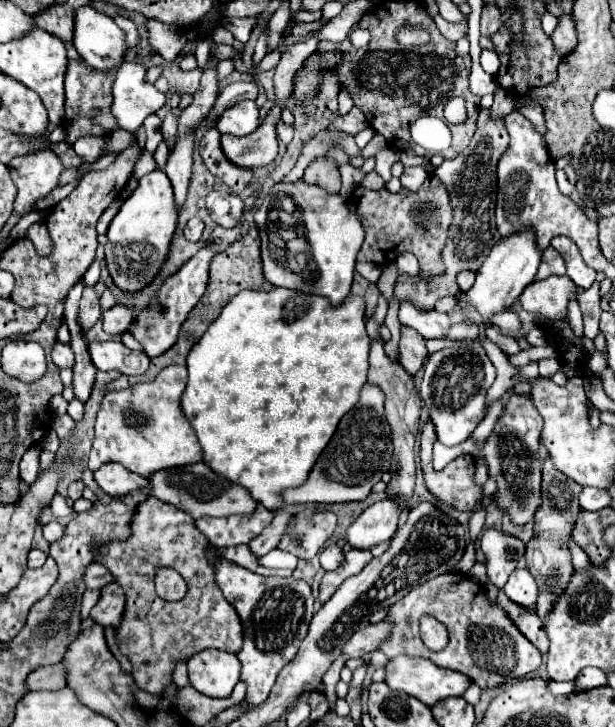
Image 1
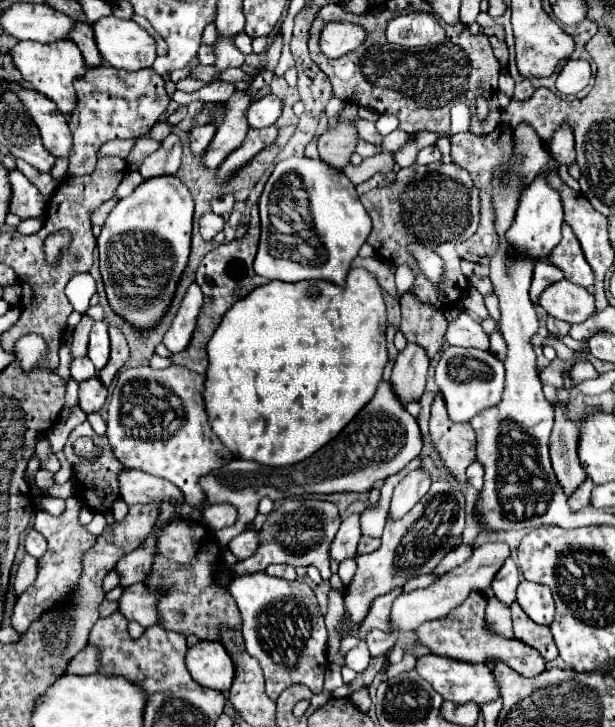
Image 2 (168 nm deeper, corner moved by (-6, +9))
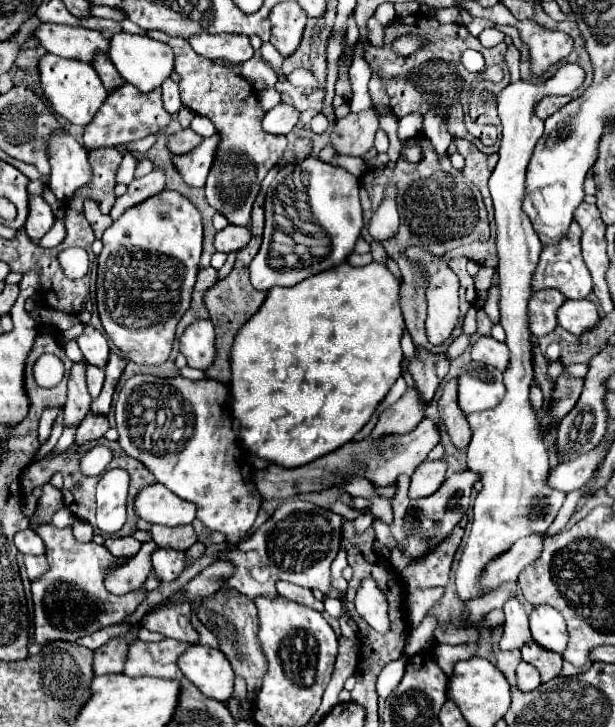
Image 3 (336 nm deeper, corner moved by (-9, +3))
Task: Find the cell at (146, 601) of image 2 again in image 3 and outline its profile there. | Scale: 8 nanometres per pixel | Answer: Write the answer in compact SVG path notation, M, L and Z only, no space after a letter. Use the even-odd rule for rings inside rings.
M176 590L168 602L152 606L140 620L140 624L152 632L160 632L166 638L196 644L198 634L190 624L190 604L184 600L186 590Z

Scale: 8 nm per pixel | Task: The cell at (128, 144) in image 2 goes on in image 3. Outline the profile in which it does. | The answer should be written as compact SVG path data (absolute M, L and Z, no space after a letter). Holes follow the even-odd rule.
M124 152L124 160L118 168L116 182L118 184L130 184L134 180L134 168L136 168L136 158L132 156L132 152Z

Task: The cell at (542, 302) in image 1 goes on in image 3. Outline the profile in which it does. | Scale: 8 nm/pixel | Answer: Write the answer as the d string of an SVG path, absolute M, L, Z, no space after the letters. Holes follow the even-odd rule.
M566 300L558 308L558 324L576 336L594 328L598 320L598 306L590 300Z

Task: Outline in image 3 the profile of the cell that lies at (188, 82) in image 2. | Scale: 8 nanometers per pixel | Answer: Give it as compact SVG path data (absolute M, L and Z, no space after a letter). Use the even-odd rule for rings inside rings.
M158 30L146 32L150 38L158 38L166 42L174 50L174 70L180 72L180 98L186 108L196 114L208 116L218 124L218 134L222 142L216 152L214 166L206 180L206 198L208 204L214 206L220 214L228 218L230 224L248 226L254 198L258 196L260 182L268 174L268 170L278 162L286 148L286 136L266 134L260 126L264 110L258 106L256 90L234 72L214 64L212 60L196 54L188 40L166 36Z

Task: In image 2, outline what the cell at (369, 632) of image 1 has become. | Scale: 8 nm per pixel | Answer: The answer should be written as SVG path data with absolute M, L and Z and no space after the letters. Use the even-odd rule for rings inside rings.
M487 542L483 546L477 546L471 554L469 560L465 560L461 566L457 566L455 570L447 572L443 578L439 578L435 584L427 586L427 588L421 588L421 590L413 590L413 592L407 592L407 594L401 594L395 602L393 602L393 608L391 608L391 618L389 618L389 624L391 624L391 630L397 630L397 632L409 632L409 630L415 630L417 626L421 626L423 622L427 620L439 620L439 618L445 618L455 606L459 606L473 590L487 590L491 586L491 580L495 578L495 574L499 572L499 568L503 566L503 562L509 558L511 554L511 548L509 544L505 542Z

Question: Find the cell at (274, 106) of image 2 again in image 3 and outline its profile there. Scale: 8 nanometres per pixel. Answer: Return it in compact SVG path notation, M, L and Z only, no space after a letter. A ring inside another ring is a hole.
M280 102L270 112L264 114L262 128L268 134L288 134L296 126L298 116L300 116L300 112L294 106L286 104L286 102Z

